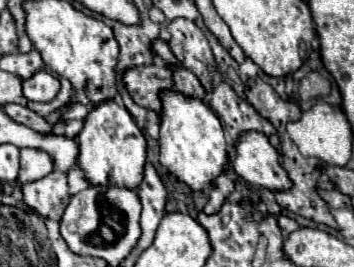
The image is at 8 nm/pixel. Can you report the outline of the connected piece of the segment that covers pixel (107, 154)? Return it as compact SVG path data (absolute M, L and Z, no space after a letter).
M114 101L98 103L86 117L84 129L78 135L78 167L90 185L114 183L118 187L136 189L142 181L142 171L146 163L146 139L144 133L134 123L126 107Z

